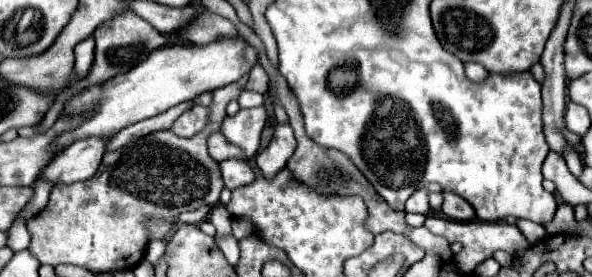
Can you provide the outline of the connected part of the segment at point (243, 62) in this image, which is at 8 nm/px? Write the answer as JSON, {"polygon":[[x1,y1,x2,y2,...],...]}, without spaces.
{"polygon":[[236,36,236,40,216,40,216,44,202,44,202,46,196,44,164,46,152,52,144,62,140,62,130,72,114,76,112,80,106,80,104,84,92,86,84,90,80,96,74,96,66,104,64,112,88,114,94,110,94,116,84,124,80,124,76,130,60,136,58,144,66,148,74,140,82,140,90,136,114,136,116,132,120,132,120,128,126,128,128,124,136,124,138,120,144,120,148,116,156,116,172,108,172,104,176,106,186,100,194,100,204,92,214,92,216,88,240,80,244,74,252,70,256,62,258,62,258,50,250,46,242,36]]}

